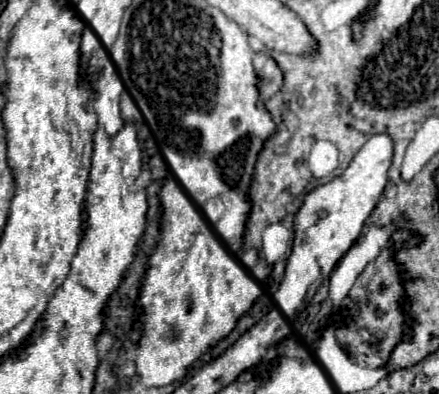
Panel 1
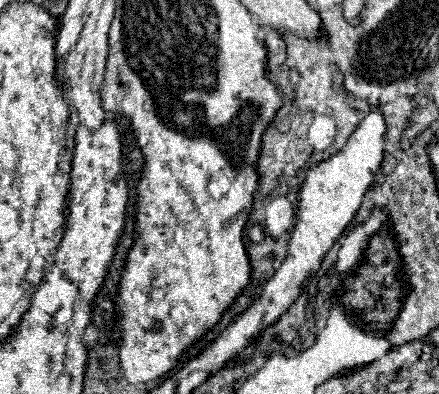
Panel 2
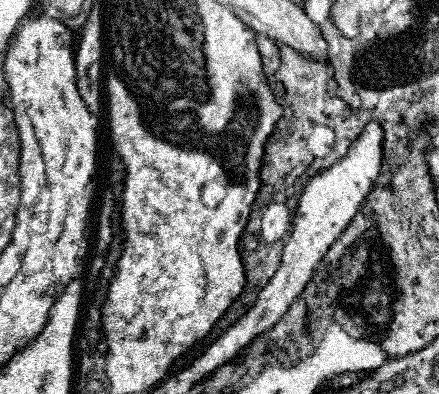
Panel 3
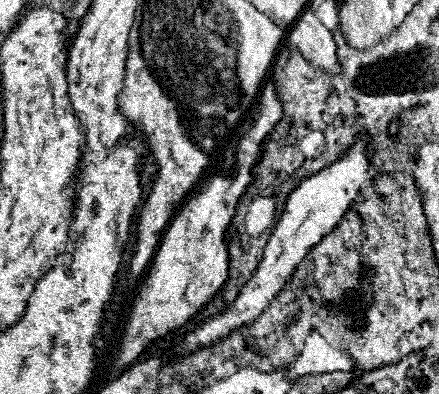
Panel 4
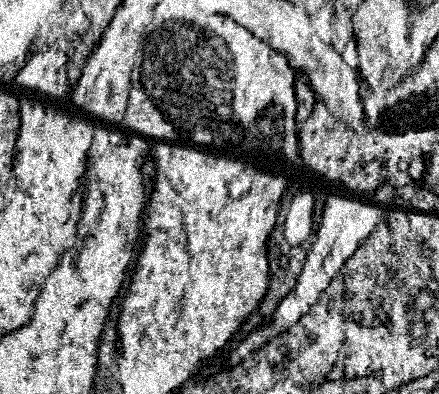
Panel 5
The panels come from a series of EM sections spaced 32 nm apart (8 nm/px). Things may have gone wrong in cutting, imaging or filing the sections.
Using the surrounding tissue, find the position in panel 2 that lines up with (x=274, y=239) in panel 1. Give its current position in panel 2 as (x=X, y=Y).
(x=276, y=214)

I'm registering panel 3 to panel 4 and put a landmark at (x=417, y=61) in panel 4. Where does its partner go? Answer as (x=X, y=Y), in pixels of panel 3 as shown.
(x=411, y=48)

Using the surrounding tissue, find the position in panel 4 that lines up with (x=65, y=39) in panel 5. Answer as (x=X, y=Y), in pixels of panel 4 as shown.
(x=59, y=4)

